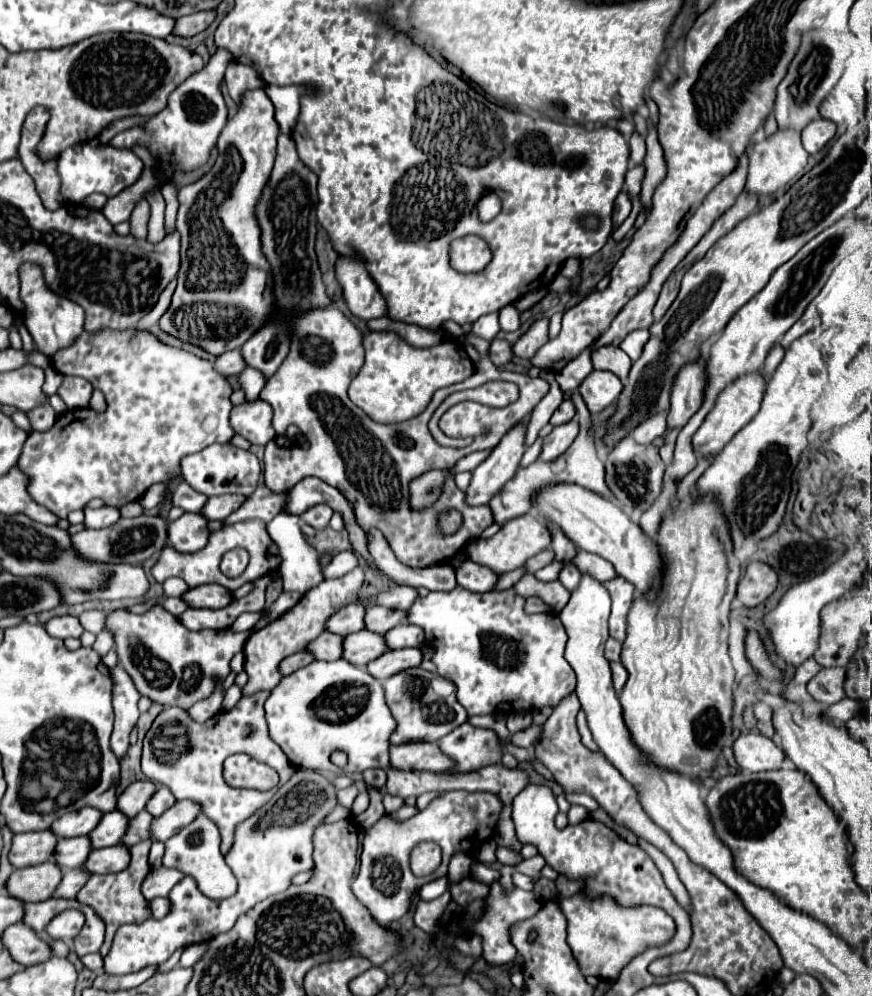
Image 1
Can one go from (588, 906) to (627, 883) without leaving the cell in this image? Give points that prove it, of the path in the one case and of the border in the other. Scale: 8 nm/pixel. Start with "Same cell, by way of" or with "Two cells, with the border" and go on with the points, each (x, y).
Two cells, with the border (583, 890), (590, 897), (601, 894), (614, 896), (614, 899), (627, 906), (646, 904), (661, 907), (668, 915), (674, 918), (676, 923)

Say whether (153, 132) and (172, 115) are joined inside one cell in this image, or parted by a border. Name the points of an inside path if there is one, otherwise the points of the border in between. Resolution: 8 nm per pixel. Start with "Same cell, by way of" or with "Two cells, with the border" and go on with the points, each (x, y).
Same cell, by way of (167, 135)

